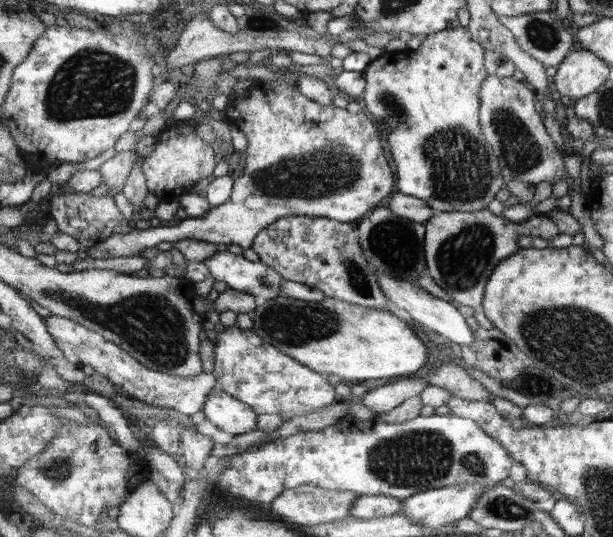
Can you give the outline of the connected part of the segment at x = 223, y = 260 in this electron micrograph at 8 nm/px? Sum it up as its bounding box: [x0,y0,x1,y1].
[205,252,284,300]

